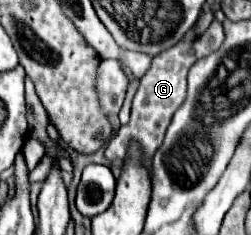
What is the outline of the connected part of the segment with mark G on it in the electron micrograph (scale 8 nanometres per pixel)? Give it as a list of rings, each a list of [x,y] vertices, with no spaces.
[[[213,20],[211,28],[207,28],[207,32],[201,34],[199,38],[195,38],[195,40],[181,40],[179,44],[175,44],[175,48],[163,50],[161,54],[157,54],[151,60],[151,68],[141,78],[141,86],[139,86],[139,90],[137,90],[137,94],[133,98],[133,108],[131,108],[131,120],[129,120],[129,124],[121,126],[115,132],[115,136],[107,142],[105,150],[103,150],[103,156],[107,160],[113,160],[113,158],[123,160],[129,140],[137,140],[143,146],[143,154],[145,154],[145,160],[147,160],[145,164],[151,166],[151,158],[153,158],[155,150],[163,142],[163,136],[165,136],[167,124],[171,122],[173,112],[185,100],[185,94],[187,94],[187,72],[189,72],[189,68],[199,58],[215,52],[223,44],[223,38],[225,38],[225,34],[223,34],[221,22]]]

